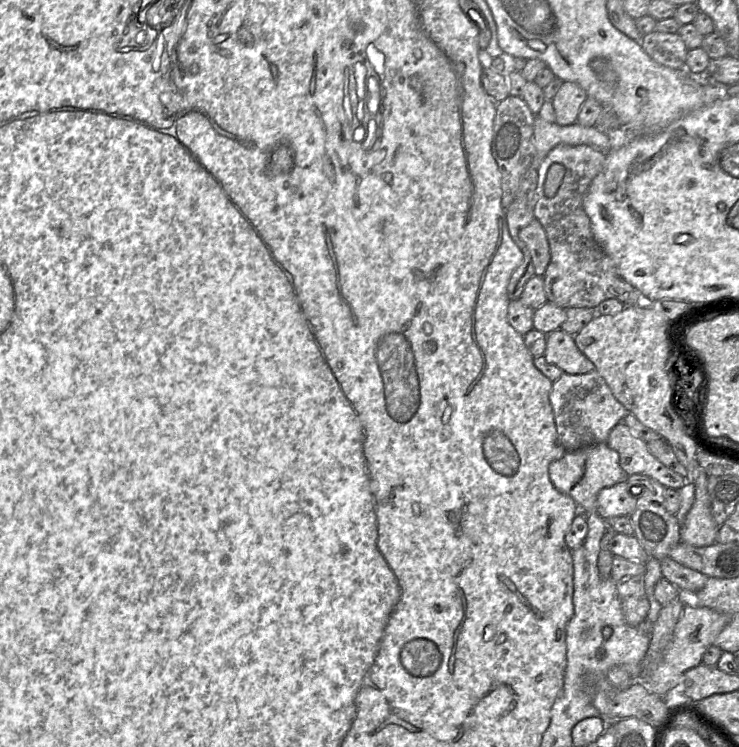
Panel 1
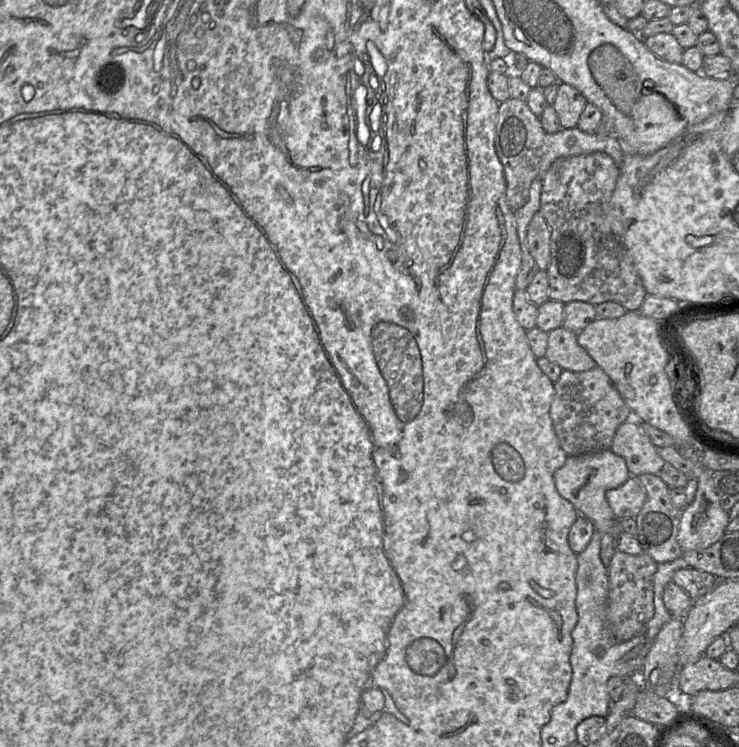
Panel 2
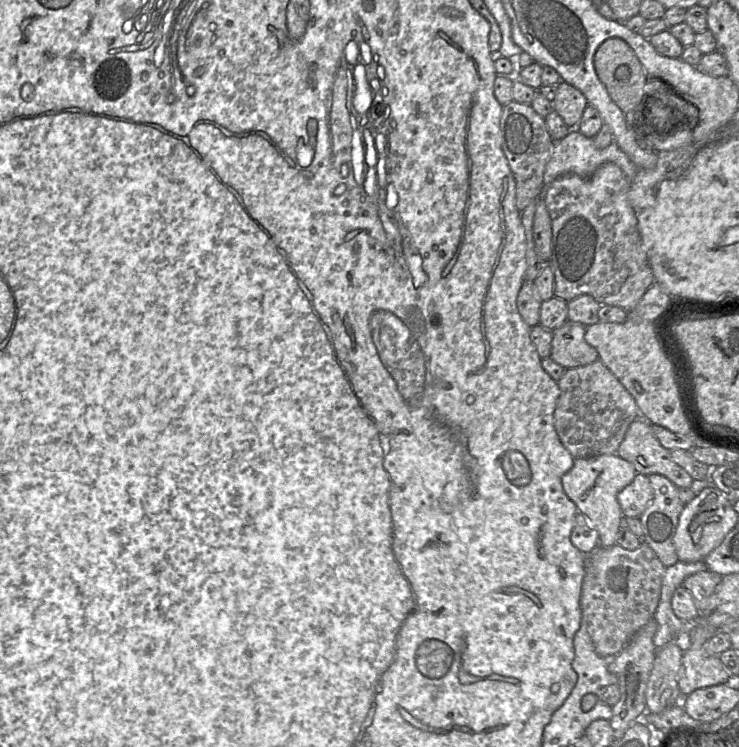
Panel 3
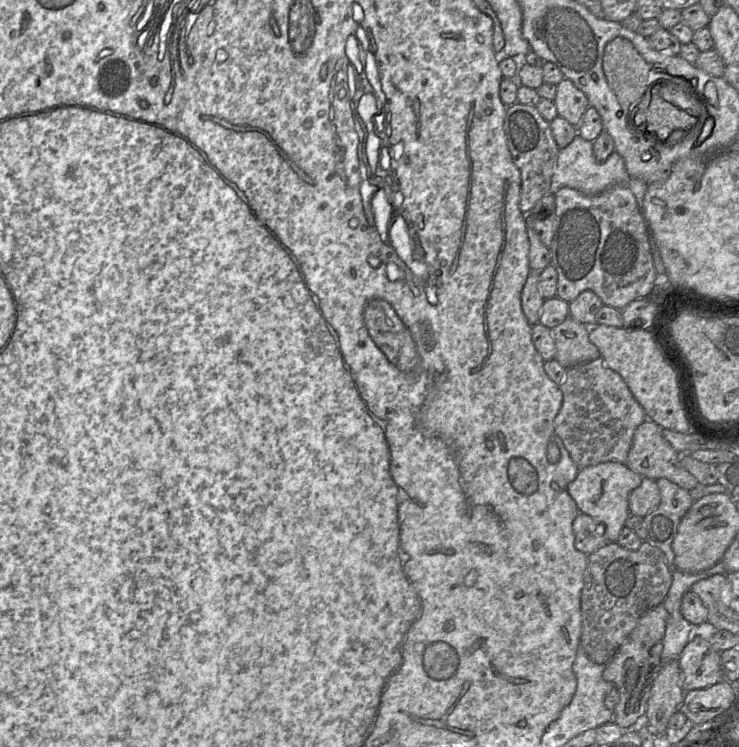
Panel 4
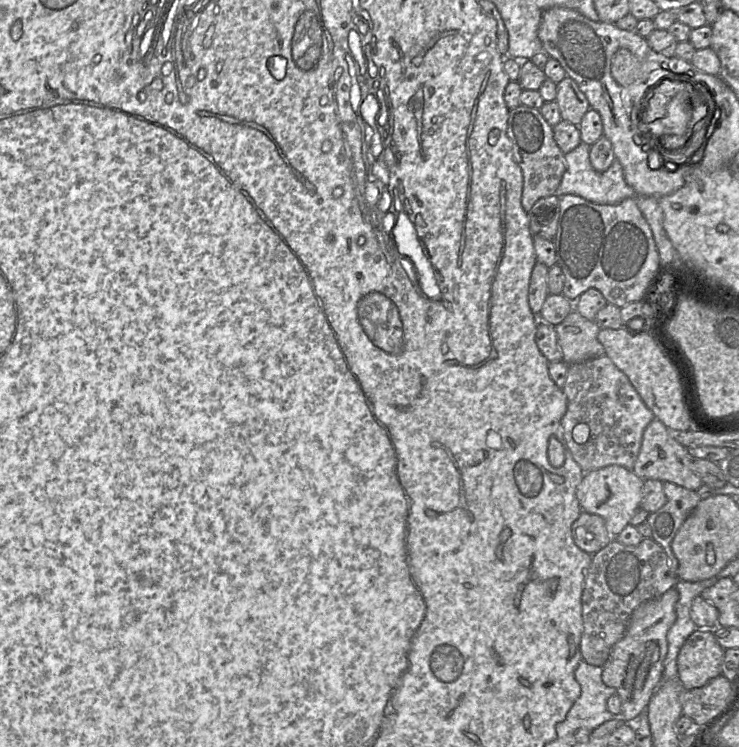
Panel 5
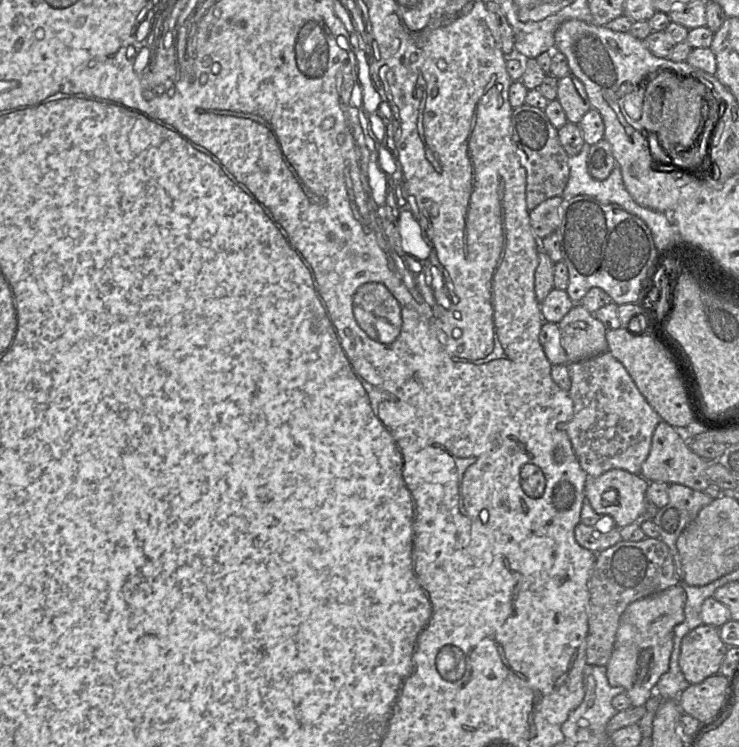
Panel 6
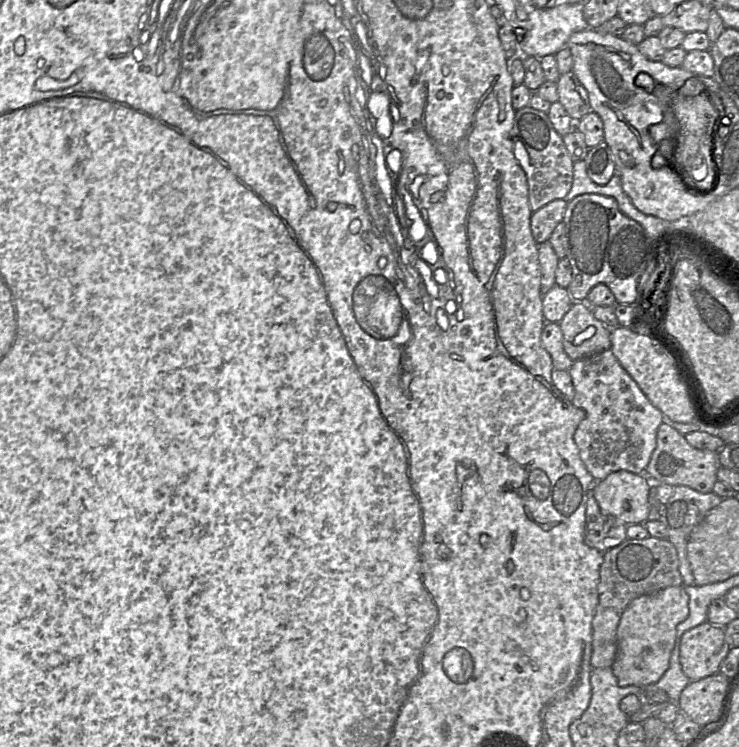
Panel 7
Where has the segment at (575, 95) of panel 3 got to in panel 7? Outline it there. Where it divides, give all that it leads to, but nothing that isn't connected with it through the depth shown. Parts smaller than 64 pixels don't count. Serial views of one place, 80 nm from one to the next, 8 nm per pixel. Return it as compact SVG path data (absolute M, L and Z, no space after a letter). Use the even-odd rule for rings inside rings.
M572 71L560 75L556 83L558 101L573 121L579 121L591 111L588 93Z

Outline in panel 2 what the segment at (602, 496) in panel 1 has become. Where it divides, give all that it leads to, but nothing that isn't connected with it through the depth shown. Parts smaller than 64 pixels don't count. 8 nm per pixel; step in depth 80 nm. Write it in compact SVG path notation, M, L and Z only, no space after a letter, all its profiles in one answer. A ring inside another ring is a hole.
M639 476L630 478L620 487L607 490L605 497L616 520L635 518L646 501L646 490Z

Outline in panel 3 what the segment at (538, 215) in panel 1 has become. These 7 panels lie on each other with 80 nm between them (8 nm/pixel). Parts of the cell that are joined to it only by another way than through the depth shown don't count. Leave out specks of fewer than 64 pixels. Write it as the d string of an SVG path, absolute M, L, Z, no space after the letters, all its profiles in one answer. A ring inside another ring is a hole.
M606 162L599 166L589 177L564 175L555 179L549 186L543 188L540 199L544 199L545 201L552 224L552 254L549 260L549 266L552 267L554 273L554 297L569 302L581 295L590 295L601 305L617 306L630 312L637 306L646 291L655 283L654 275L642 242L637 217L628 199L630 183L615 163Z

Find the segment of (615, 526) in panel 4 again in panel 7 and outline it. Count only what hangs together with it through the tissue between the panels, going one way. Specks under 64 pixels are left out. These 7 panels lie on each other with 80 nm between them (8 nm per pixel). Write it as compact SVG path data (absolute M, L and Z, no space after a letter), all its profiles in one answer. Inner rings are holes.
M626 470L612 472L592 487L602 513L612 515L624 524L643 524L650 519L648 496L653 482L645 474Z

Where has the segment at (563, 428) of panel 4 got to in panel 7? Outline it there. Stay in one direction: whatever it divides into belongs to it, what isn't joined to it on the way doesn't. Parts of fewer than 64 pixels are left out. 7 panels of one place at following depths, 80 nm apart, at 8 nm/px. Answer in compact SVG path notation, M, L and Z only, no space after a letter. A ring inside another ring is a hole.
M611 349L574 361L568 372L575 389L571 402L585 411L574 441L586 469L595 481L619 470L644 474L656 447L657 430L663 422L661 411L650 403Z

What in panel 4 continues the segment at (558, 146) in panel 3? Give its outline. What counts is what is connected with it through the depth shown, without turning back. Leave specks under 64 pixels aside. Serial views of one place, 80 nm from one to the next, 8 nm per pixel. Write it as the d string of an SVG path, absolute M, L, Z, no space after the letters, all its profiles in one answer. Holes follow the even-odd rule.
M579 134L575 136L568 146L559 150L556 169L551 180L550 194L554 195L559 189L568 187L585 195L593 196L612 186L628 186L642 212L647 184L642 180L629 176L623 158L616 151L610 154L604 162L598 162L593 154L593 142L583 139Z

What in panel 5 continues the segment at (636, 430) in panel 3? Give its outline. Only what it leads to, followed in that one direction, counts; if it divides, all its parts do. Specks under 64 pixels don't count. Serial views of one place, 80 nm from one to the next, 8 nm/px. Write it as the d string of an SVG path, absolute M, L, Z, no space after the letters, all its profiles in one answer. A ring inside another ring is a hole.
M654 419L652 420L647 427L645 428L644 432L643 432L643 436L642 436L642 441L641 441L641 447L637 456L637 459L635 461L634 467L633 467L633 472L640 478L642 478L643 480L660 480L662 482L670 482L670 483L674 483L676 485L682 486L688 490L692 490L692 491L697 491L703 484L702 480L700 479L700 477L693 472L692 470L692 460L693 459L699 459L699 458L694 458L692 457L692 455L689 453L688 448L684 447L683 445L681 445L676 439L674 439L671 436L671 431L677 431L677 430L669 430L661 421L659 421L658 419Z

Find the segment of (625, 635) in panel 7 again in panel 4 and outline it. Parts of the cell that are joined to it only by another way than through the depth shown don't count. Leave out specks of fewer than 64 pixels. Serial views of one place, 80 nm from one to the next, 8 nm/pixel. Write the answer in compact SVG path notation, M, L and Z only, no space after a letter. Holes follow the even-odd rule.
M663 604L645 612L603 671L604 680L613 683L618 689L619 701L613 710L613 722L623 729L629 729L647 710L653 682L662 667L661 654L667 618L668 612Z

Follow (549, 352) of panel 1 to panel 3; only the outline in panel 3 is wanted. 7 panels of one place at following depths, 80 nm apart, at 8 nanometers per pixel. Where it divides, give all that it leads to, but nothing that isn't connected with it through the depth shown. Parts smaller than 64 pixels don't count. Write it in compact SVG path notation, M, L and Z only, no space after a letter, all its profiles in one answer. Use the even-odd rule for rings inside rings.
M567 320L552 331L550 358L565 369L589 365L599 359L598 352L585 341L586 327Z

